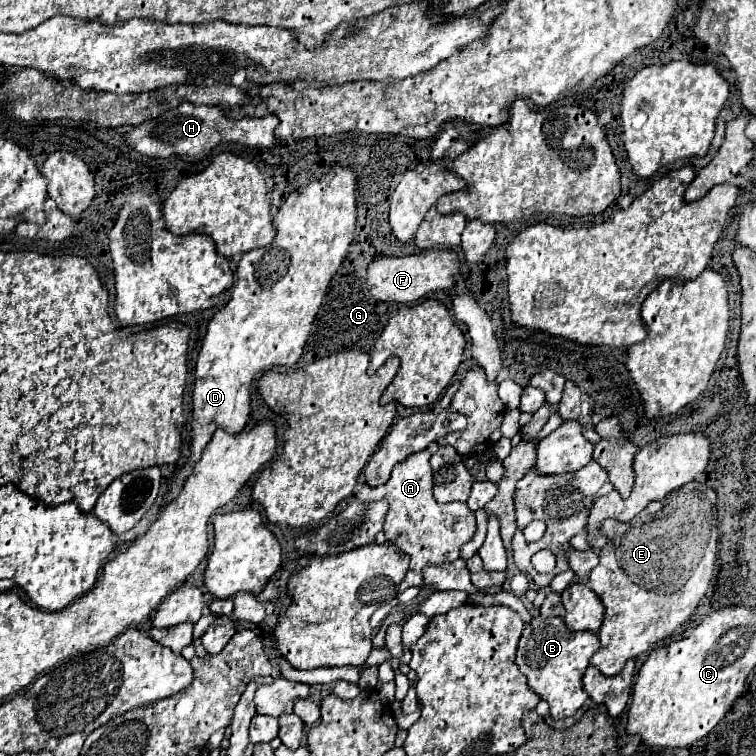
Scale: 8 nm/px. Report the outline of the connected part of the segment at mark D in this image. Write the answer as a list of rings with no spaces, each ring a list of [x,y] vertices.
[[[332,165],[322,177],[310,181],[308,185],[296,189],[288,195],[284,205],[274,217],[274,225],[278,229],[276,239],[264,247],[254,249],[242,255],[236,269],[236,283],[232,287],[232,297],[228,303],[212,317],[208,323],[208,333],[204,337],[202,349],[196,361],[196,381],[194,381],[194,395],[192,395],[192,453],[188,463],[182,467],[178,479],[172,483],[166,501],[176,499],[182,489],[184,479],[190,475],[194,463],[200,461],[200,455],[206,443],[212,439],[216,427],[226,429],[228,433],[238,433],[248,423],[248,395],[252,389],[254,379],[276,365],[294,365],[306,345],[310,335],[314,317],[322,305],[326,289],[330,285],[332,275],[338,271],[342,261],[348,255],[350,243],[356,231],[356,203],[354,203],[354,189],[356,189],[356,173],[350,167]]]

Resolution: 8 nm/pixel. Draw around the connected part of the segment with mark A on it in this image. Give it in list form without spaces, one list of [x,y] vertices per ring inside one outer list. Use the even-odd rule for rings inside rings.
[[[418,451],[410,455],[404,463],[394,467],[388,483],[386,483],[386,501],[388,513],[384,519],[384,535],[390,543],[394,543],[402,553],[410,555],[410,569],[400,583],[400,591],[408,587],[424,587],[424,569],[428,565],[444,565],[452,563],[460,557],[460,547],[474,537],[476,521],[474,511],[462,501],[452,501],[440,505],[432,495],[432,474],[430,469],[430,451]]]

